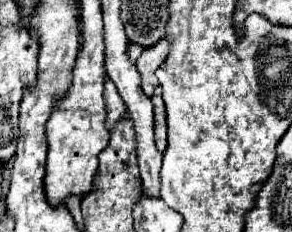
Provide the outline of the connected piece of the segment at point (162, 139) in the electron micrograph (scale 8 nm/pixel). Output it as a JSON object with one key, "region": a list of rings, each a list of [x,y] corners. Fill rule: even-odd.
{"region":[[[161,87],[155,89],[155,95],[151,97],[153,105],[155,105],[155,143],[159,151],[165,151],[167,147],[167,119],[165,119],[165,105],[161,99]]]}

